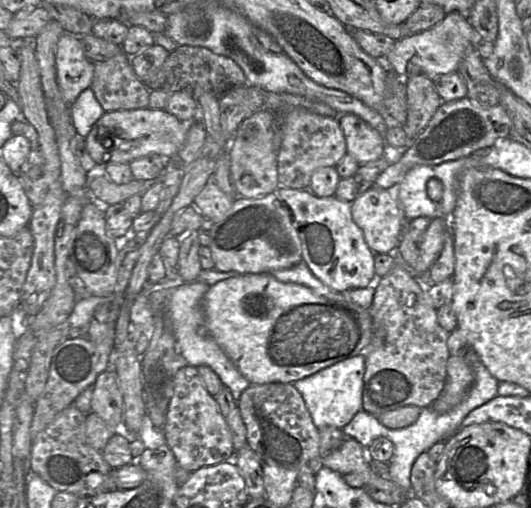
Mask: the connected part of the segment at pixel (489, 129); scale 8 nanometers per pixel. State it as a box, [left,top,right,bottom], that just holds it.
[373,97,513,189]

